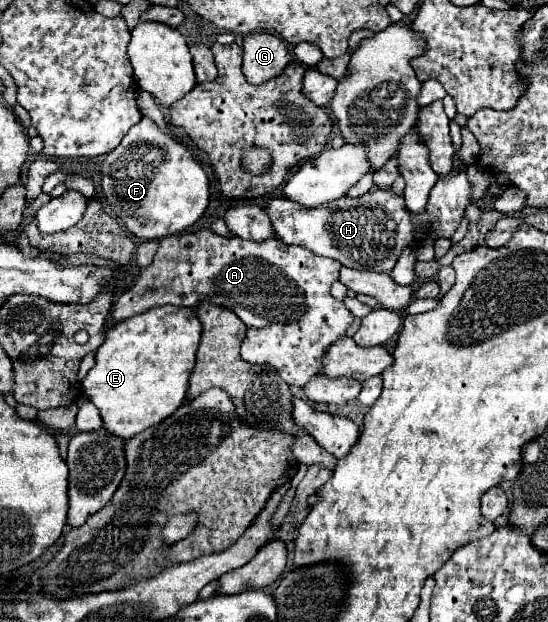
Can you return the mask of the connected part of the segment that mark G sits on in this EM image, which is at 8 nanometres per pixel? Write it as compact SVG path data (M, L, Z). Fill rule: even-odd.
M256 32L244 36L244 62L242 72L246 82L262 84L276 78L292 60L286 44L268 32Z

